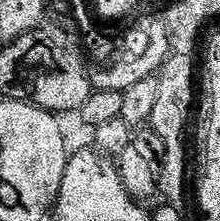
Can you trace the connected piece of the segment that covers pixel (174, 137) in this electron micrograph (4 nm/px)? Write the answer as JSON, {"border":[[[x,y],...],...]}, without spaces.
{"border":[[[174,50],[171,61],[163,68],[163,74],[156,80],[158,100],[155,101],[151,118],[151,127],[156,132],[159,143],[167,143],[167,150],[163,152],[159,161],[159,191],[165,194],[166,200],[177,201],[185,191],[185,118],[189,115],[189,102],[195,95],[195,75],[193,79],[193,51],[183,52]]]}

